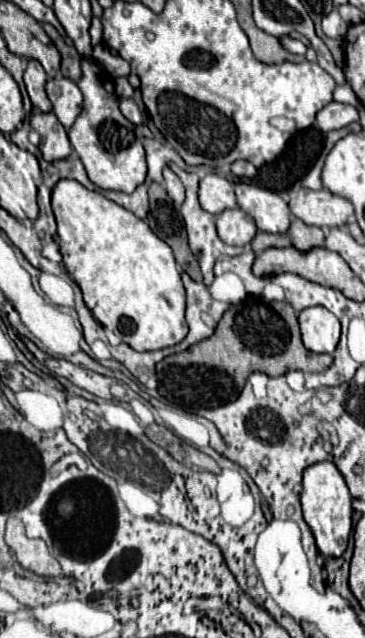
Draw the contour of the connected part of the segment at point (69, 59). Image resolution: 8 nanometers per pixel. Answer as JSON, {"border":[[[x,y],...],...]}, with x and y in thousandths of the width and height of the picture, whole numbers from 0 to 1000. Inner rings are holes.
{"border":[[[123,36],[118,45],[123,45],[123,52],[140,58],[140,64],[151,67],[151,74],[162,77],[162,83],[167,83],[167,118],[173,118],[173,121],[189,121],[189,124],[200,124],[200,127],[216,127],[216,121],[222,121],[222,105],[216,105],[222,89],[216,89],[211,77],[195,74],[195,71],[184,71],[145,39]]]}

